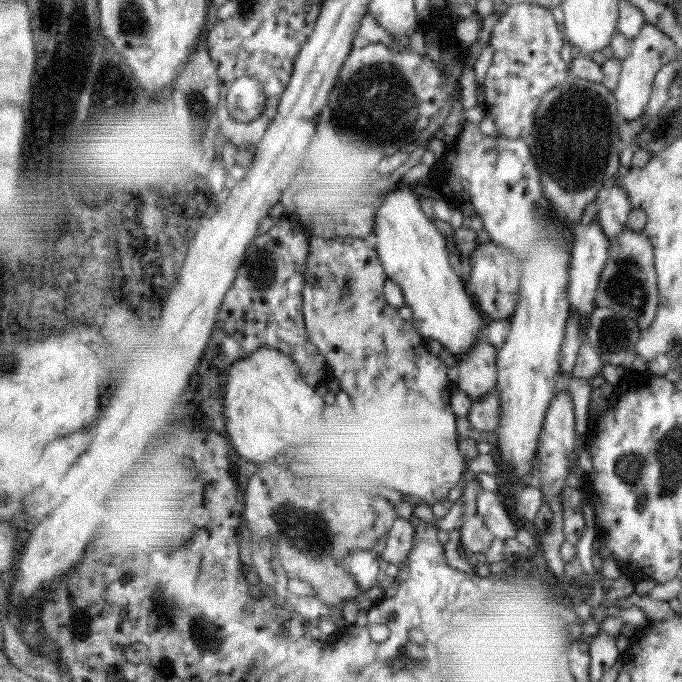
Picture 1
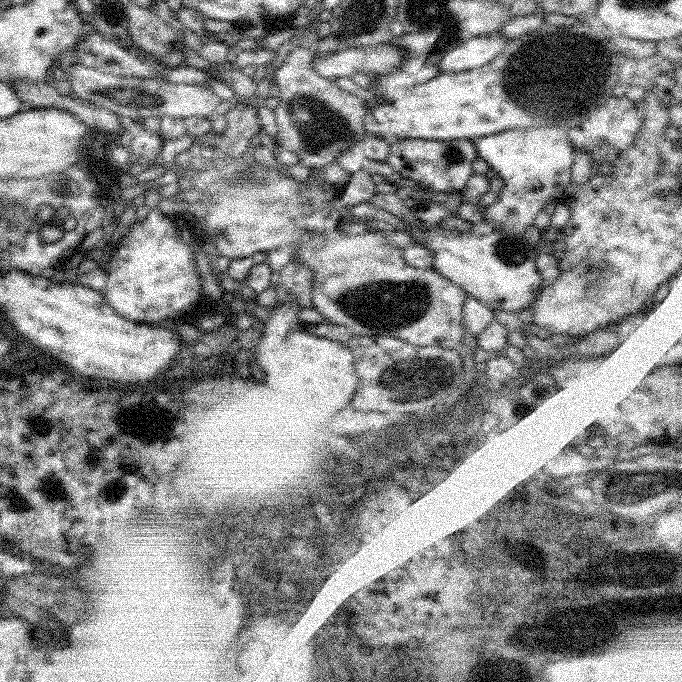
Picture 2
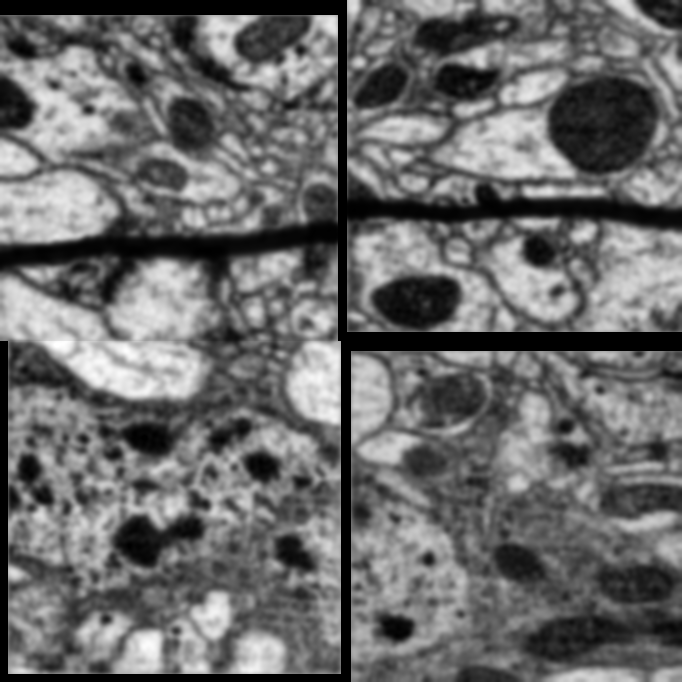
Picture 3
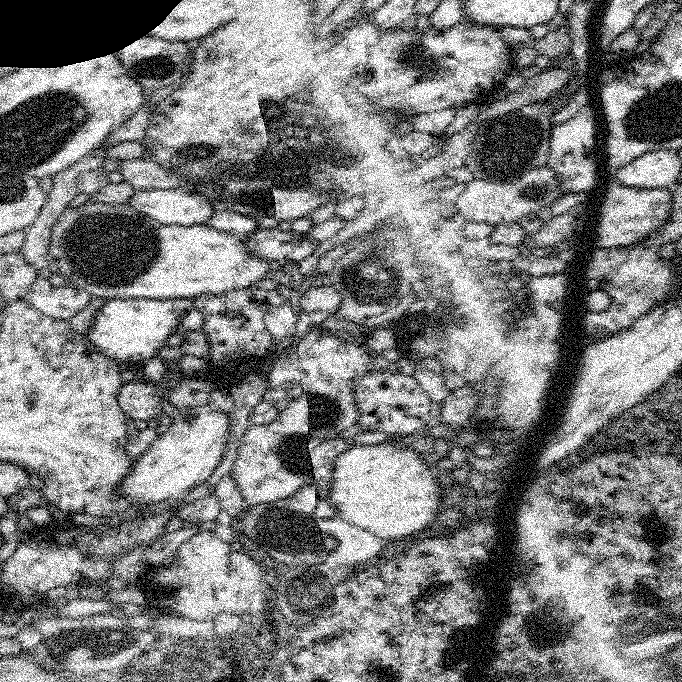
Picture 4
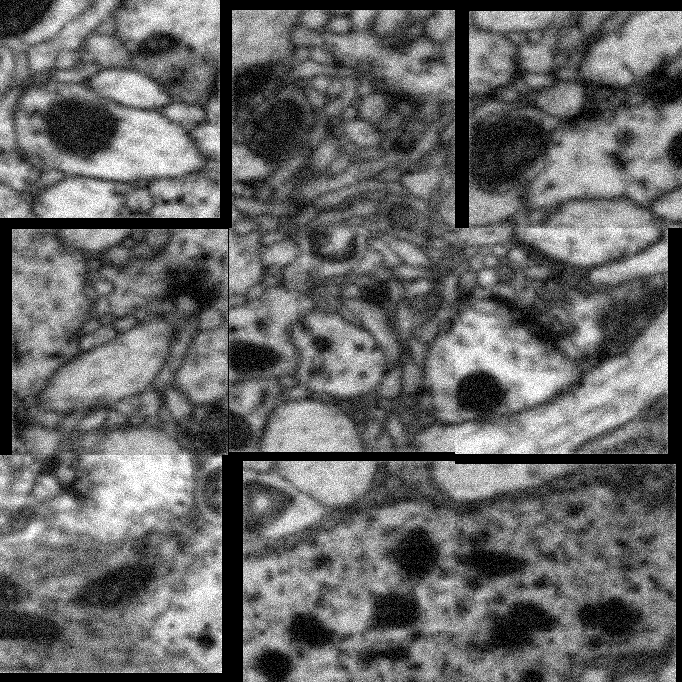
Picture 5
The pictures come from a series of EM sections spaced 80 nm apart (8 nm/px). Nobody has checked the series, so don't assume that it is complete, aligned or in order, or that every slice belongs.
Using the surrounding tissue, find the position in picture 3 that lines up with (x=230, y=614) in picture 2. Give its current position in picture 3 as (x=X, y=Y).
(x=225, y=598)

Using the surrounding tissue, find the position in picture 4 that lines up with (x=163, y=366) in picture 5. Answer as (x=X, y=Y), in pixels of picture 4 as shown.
(x=208, y=470)

